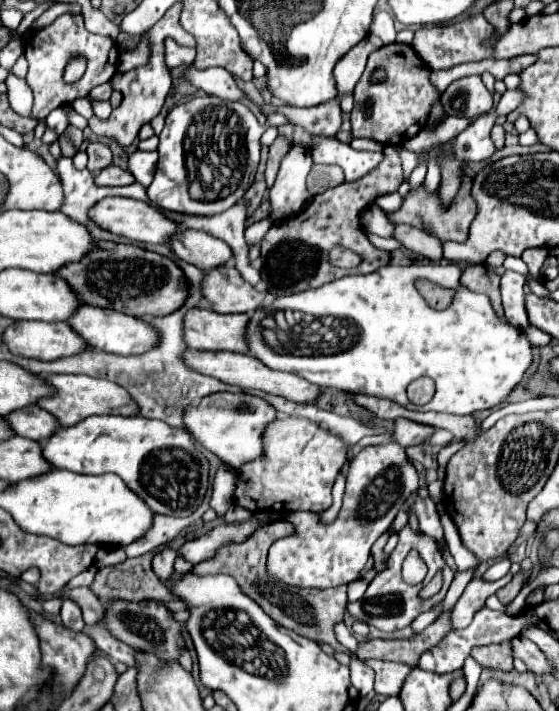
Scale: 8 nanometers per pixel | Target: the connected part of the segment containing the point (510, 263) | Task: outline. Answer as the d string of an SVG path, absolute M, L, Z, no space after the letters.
M505 257L503 267L505 267L505 269L511 269L511 271L517 271L517 273L521 273L521 275L527 275L527 273L529 273L529 271L527 271L527 265L525 265L521 259L517 259L517 257Z

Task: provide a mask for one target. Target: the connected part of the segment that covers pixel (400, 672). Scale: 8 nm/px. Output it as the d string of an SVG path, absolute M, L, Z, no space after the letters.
M365 661L375 671L375 693L381 695L399 695L405 677L413 667L405 663L387 663L387 661Z

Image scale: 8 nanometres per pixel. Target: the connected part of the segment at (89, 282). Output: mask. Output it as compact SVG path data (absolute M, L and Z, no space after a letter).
M101 241L97 251L85 255L81 263L73 263L69 267L61 267L55 275L67 279L67 283L85 299L87 305L111 307L125 315L133 317L163 317L185 305L189 295L183 271L175 261L163 257L159 253L135 247L135 245L119 245L111 241Z

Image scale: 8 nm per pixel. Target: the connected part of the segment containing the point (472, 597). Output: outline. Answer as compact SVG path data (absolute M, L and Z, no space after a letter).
M507 573L503 579L497 579L497 581L485 581L481 575L473 577L473 579L469 581L467 589L463 591L463 595L459 597L457 605L453 607L453 615L451 615L453 627L455 627L455 629L467 627L467 625L471 623L473 615L475 615L481 607L485 607L487 597L491 597L497 589L501 589L503 585L507 585L511 577L513 577L511 573Z

